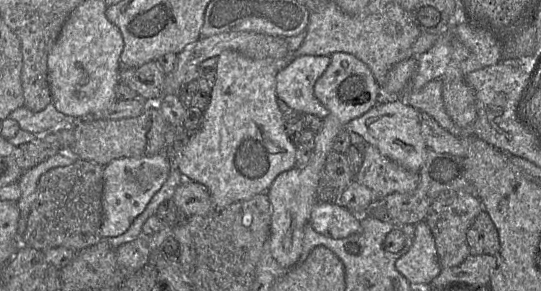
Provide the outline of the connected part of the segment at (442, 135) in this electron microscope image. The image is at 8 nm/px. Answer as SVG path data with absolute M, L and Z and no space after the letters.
M420 112L420 127L428 149L437 153L450 154L461 158L466 157L468 140L451 135L425 112Z

